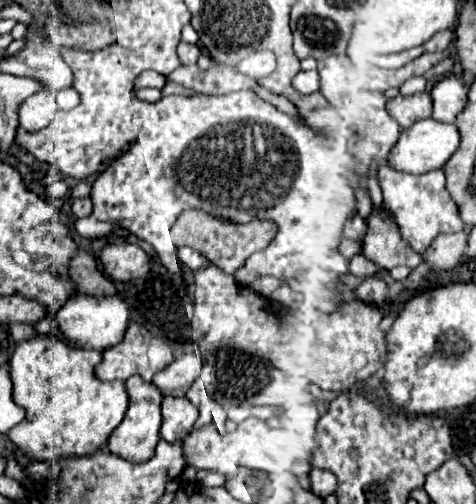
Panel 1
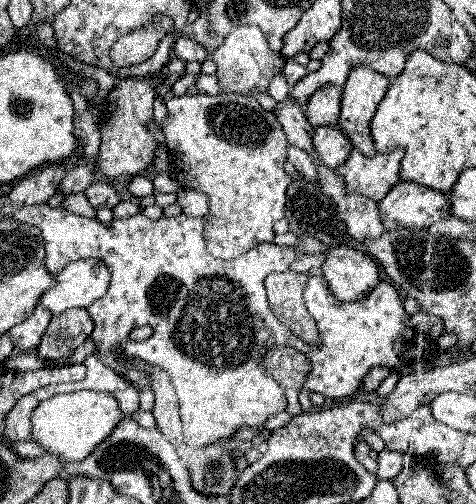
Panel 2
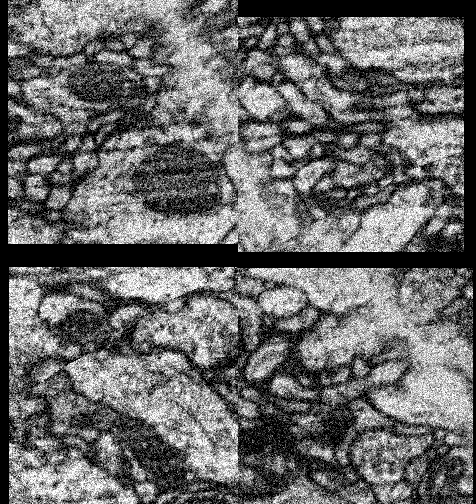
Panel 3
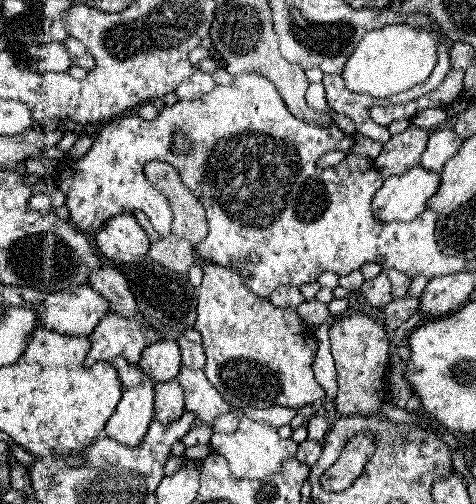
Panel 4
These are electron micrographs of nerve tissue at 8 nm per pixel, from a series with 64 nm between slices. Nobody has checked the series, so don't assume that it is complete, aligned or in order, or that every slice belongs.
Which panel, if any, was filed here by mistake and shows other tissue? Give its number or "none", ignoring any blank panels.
3

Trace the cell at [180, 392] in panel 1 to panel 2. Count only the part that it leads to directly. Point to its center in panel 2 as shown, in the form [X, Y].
[331, 147]

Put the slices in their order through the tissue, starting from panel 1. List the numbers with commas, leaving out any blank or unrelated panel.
1, 4, 2

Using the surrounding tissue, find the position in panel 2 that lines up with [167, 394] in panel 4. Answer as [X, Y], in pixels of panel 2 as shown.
[323, 118]

